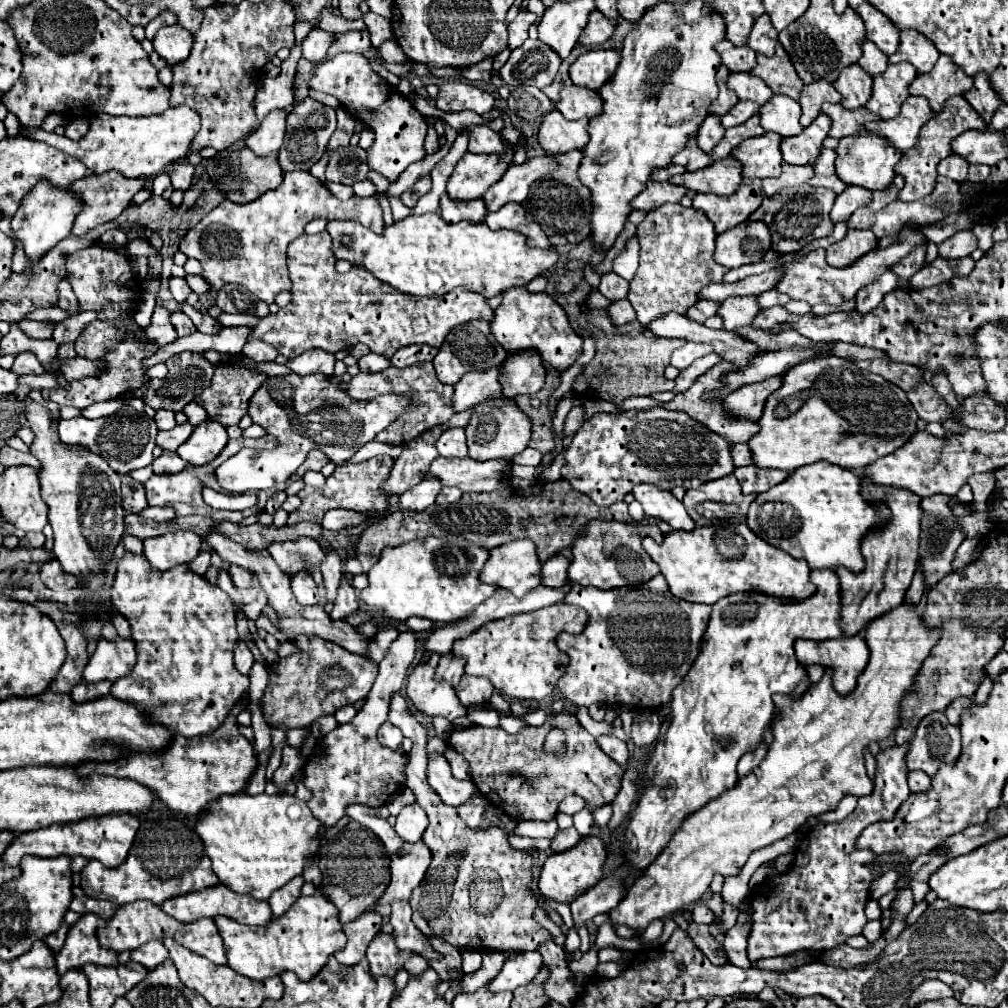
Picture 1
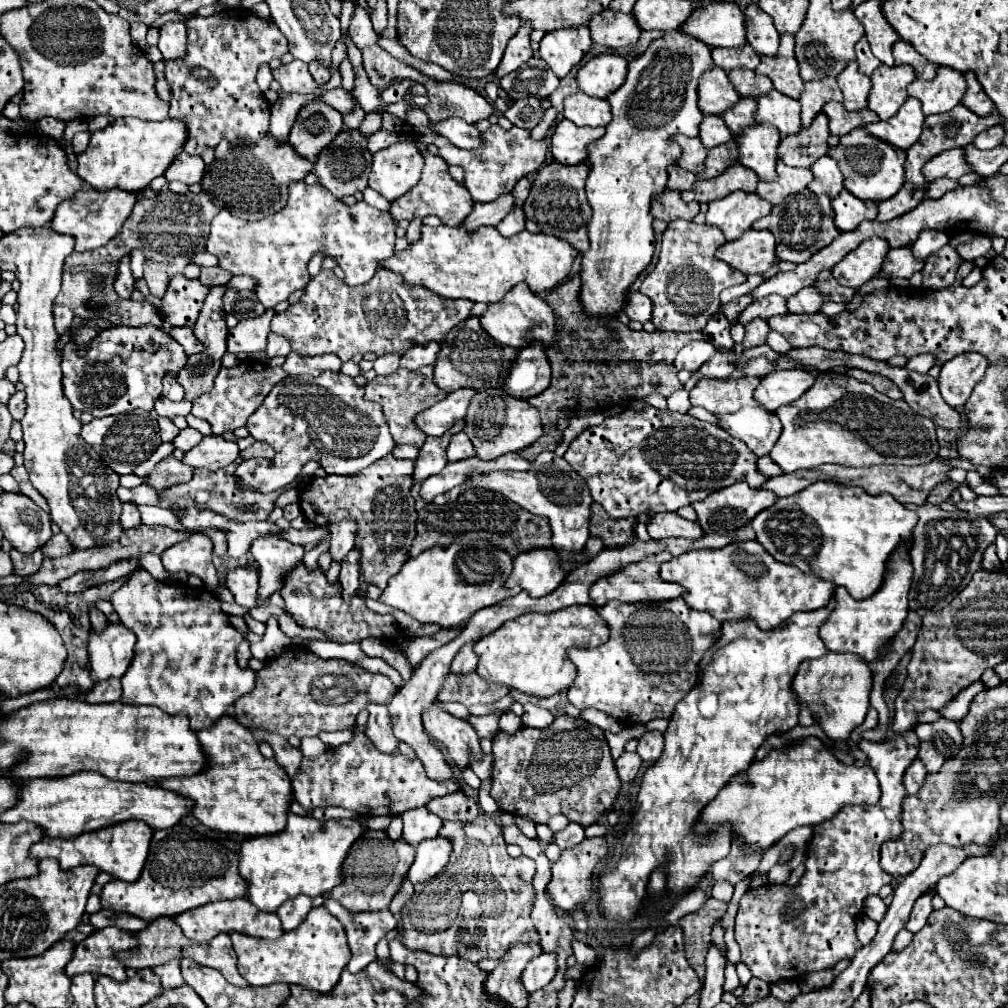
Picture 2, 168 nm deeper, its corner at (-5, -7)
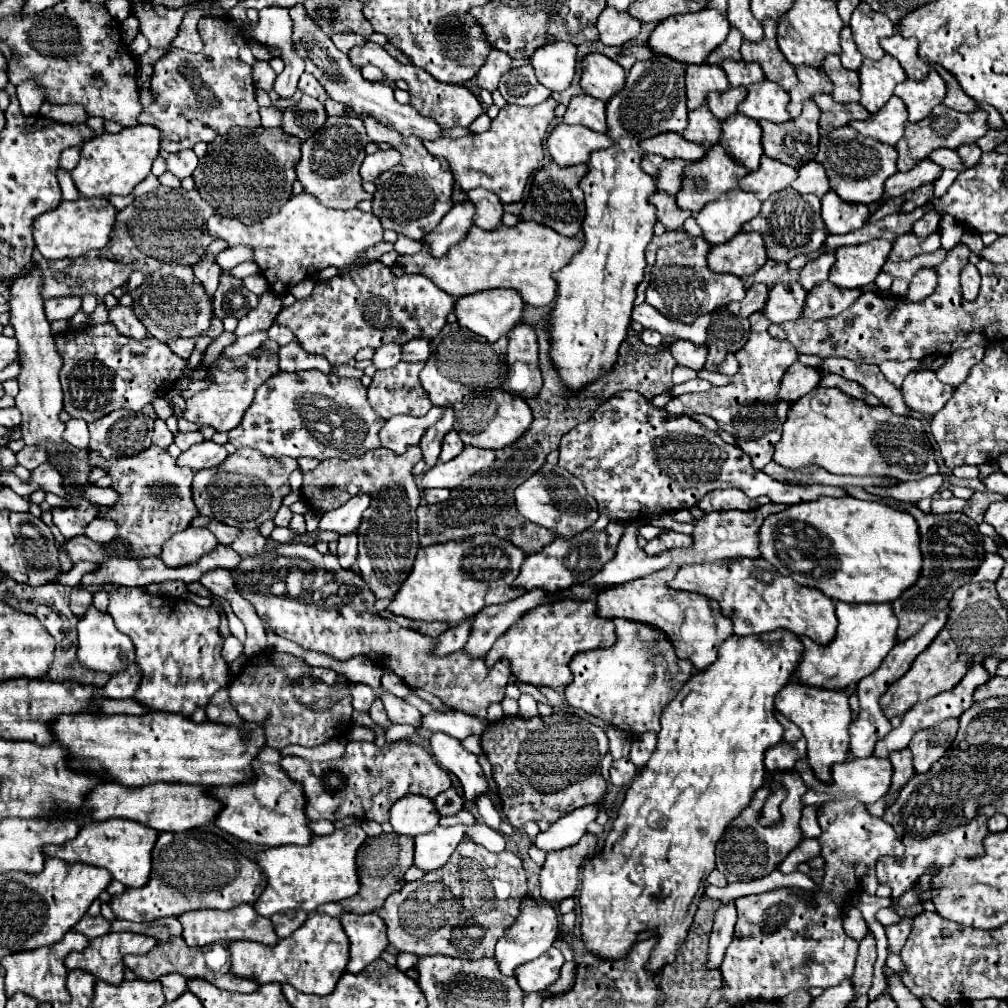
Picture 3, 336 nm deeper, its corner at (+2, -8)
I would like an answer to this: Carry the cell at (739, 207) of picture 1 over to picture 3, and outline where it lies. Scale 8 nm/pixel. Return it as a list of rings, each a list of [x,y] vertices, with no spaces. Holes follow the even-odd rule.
[[[732,189],[720,195],[716,203],[708,203],[704,211],[698,213],[696,223],[704,231],[704,239],[710,245],[720,245],[740,233],[742,223],[754,219],[760,207],[762,201],[758,201],[756,195],[742,189]]]

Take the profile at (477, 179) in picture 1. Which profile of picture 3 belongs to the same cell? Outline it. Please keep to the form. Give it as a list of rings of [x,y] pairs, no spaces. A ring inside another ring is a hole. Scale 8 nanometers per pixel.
[[[552,97],[534,107],[506,105],[504,109],[500,109],[488,131],[478,135],[466,135],[462,139],[440,137],[434,141],[426,141],[424,147],[432,155],[448,161],[456,183],[464,191],[484,187],[494,191],[502,203],[518,203],[522,201],[528,177],[540,167],[544,159],[544,139],[550,123],[556,119],[556,105],[558,101]]]

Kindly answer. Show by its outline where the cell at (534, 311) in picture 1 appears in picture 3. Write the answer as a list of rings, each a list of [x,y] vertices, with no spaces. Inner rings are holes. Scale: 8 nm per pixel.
[[[492,289],[492,291],[478,291],[476,295],[464,295],[464,297],[456,299],[454,315],[456,315],[460,327],[466,327],[472,333],[482,335],[490,343],[494,343],[494,341],[498,341],[500,335],[506,335],[514,325],[520,323],[522,307],[524,307],[524,301],[522,301],[518,291],[514,291],[514,289]]]

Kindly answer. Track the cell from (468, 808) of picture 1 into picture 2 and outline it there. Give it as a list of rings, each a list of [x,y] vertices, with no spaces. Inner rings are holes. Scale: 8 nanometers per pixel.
[[[461,790],[449,796],[437,797],[435,800],[427,802],[427,810],[437,814],[443,820],[465,820],[473,822],[479,816],[479,806],[477,800],[463,794]]]

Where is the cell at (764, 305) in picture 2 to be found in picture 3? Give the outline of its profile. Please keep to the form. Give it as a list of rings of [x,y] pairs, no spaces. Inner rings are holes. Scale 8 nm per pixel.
[[[790,281],[788,285],[778,283],[770,289],[764,313],[768,315],[768,319],[772,323],[798,319],[798,317],[802,317],[800,311],[804,309],[806,295],[808,295],[808,291],[804,291],[804,287],[800,287],[798,281]]]

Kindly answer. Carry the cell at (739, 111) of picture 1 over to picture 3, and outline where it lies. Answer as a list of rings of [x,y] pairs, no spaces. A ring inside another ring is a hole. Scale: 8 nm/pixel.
[[[728,87],[728,91],[724,91],[724,93],[708,95],[708,107],[722,121],[728,115],[736,113],[736,107],[738,107],[738,103],[744,101],[744,97],[746,97],[744,87]]]

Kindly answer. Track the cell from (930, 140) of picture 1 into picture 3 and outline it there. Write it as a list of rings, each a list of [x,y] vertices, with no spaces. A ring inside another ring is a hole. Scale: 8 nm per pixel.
[[[938,105],[926,119],[918,121],[918,123],[906,123],[904,127],[904,139],[900,139],[900,143],[896,143],[896,151],[898,151],[898,169],[900,171],[908,171],[912,169],[918,161],[926,159],[926,155],[930,155],[932,151],[946,147],[946,149],[958,149],[962,143],[976,143],[980,137],[984,137],[988,133],[988,113],[982,109],[976,109],[972,113],[960,113],[954,109],[948,109],[944,105]]]

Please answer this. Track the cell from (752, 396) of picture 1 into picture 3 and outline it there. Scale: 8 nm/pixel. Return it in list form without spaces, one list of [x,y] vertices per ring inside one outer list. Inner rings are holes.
[[[800,361],[792,363],[792,367],[788,367],[788,371],[782,377],[780,383],[780,395],[778,399],[788,399],[788,401],[796,401],[800,397],[804,397],[808,391],[812,391],[818,381],[820,381],[820,373],[812,367],[802,365]]]

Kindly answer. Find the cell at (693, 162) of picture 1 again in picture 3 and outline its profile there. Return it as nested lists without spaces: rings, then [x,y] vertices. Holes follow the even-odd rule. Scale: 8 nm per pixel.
[[[660,133],[650,139],[640,141],[642,151],[662,155],[664,159],[686,159],[686,161],[698,161],[704,155],[704,147],[690,143],[682,139],[678,133]]]

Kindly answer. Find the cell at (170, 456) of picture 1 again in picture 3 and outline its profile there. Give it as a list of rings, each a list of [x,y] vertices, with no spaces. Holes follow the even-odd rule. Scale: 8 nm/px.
[[[150,445],[138,455],[124,459],[104,459],[98,451],[88,451],[90,467],[100,467],[112,479],[112,489],[120,495],[118,503],[110,505],[100,519],[114,521],[118,525],[120,543],[130,547],[132,557],[158,557],[164,541],[174,533],[190,527],[192,519],[198,517],[198,509],[192,499],[192,477],[194,471],[178,467],[174,457],[156,445]]]

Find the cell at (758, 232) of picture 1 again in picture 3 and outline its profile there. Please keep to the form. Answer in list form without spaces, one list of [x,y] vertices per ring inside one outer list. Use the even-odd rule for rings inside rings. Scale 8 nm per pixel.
[[[740,231],[728,243],[712,245],[708,251],[708,269],[736,277],[756,273],[766,261],[766,247],[758,233]]]

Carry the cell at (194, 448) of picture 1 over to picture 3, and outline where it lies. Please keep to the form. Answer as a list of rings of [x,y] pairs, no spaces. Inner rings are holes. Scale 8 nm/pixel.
[[[202,441],[198,445],[192,445],[188,451],[184,451],[176,463],[180,467],[190,467],[194,471],[206,469],[206,467],[218,467],[228,457],[226,449],[222,445],[216,445],[212,441]]]

